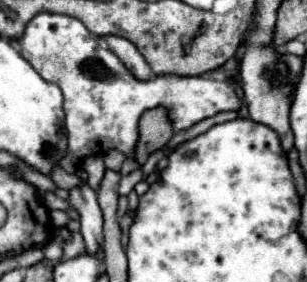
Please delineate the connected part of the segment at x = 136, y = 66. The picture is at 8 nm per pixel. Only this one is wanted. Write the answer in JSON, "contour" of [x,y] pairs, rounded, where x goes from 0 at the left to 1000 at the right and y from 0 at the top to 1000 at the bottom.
{"contour":[[[349,124],[342,145],[355,152],[355,174],[394,209],[394,223],[401,223],[453,287],[479,287],[479,280],[498,273],[498,252],[492,252],[492,238],[479,230],[472,202],[453,188],[453,174],[446,174],[427,145],[414,145],[414,138],[401,138],[401,131],[381,131],[381,124]]]}

